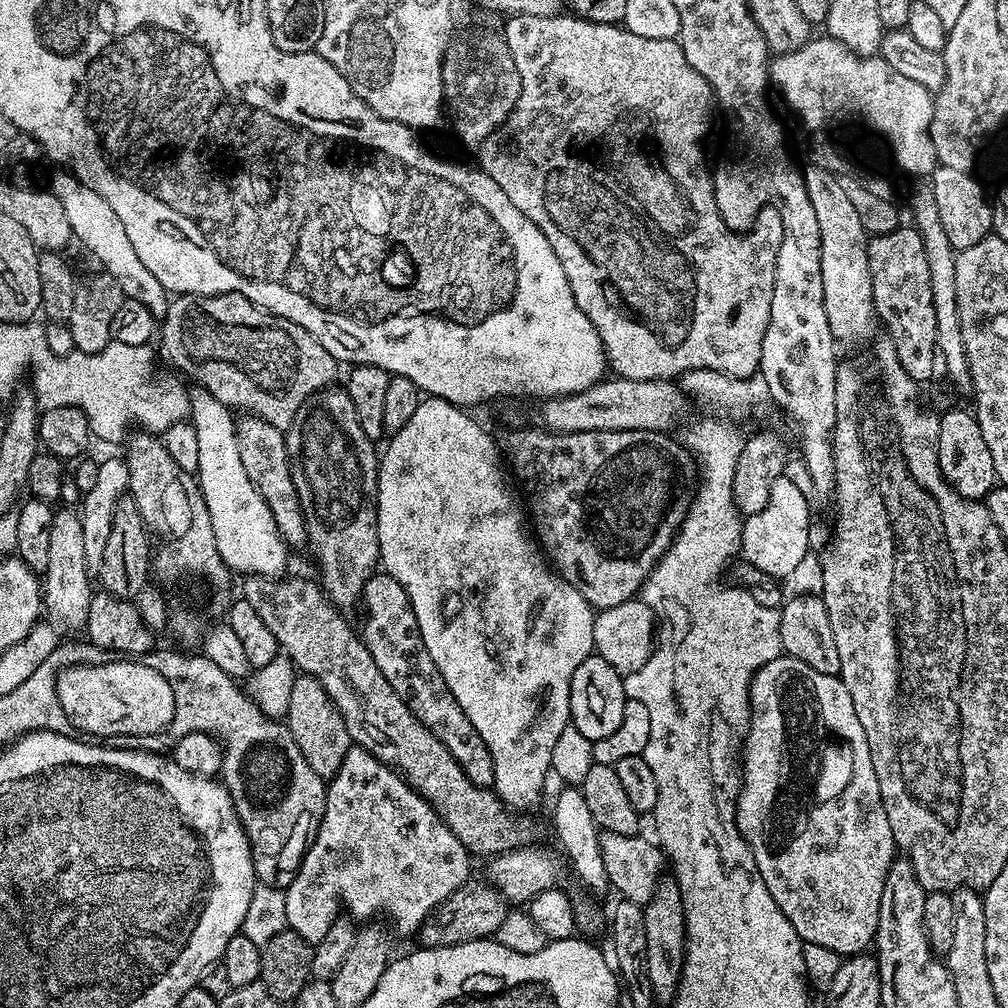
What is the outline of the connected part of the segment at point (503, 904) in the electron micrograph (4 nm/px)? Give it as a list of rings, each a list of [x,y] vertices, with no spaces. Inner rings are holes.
[[[469,878],[465,884],[458,886],[446,902],[442,902],[422,922],[418,933],[419,947],[421,948],[445,948],[446,946],[458,946],[462,942],[474,942],[475,940],[487,940],[495,937],[498,926],[506,922],[506,914],[510,905],[501,892],[492,884],[483,879]]]

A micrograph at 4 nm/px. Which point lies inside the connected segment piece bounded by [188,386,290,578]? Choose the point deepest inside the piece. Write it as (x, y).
(250, 543)

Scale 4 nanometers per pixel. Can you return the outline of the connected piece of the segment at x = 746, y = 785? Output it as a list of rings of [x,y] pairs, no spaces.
[[[781,654],[778,658],[767,660],[766,666],[756,671],[752,684],[748,687],[748,701],[752,707],[752,721],[742,749],[742,779],[740,794],[736,798],[738,830],[754,854],[754,862],[766,882],[766,890],[770,890],[770,898],[774,898],[774,902],[778,902],[778,910],[782,910],[782,914],[790,918],[790,926],[794,926],[804,944],[826,946],[826,950],[834,950],[842,958],[863,953],[875,941],[878,906],[882,906],[882,886],[886,886],[886,874],[892,861],[897,859],[898,849],[894,834],[890,830],[890,818],[886,818],[886,810],[878,790],[878,778],[874,774],[874,762],[870,758],[866,730],[862,730],[862,722],[858,722],[850,690],[846,690],[839,676],[818,674],[814,666],[806,666],[806,662],[798,662],[798,658]]]

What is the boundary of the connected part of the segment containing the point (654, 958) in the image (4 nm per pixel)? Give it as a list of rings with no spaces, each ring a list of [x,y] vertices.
[[[662,878],[658,881],[650,902],[643,905],[643,909],[646,918],[646,966],[652,995],[659,1003],[661,1000],[664,1006],[668,1006],[676,997],[676,987],[680,985],[686,950],[684,903],[676,879]]]

